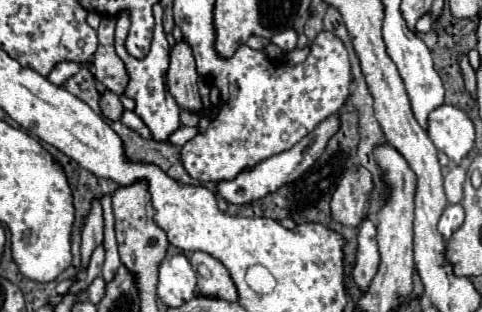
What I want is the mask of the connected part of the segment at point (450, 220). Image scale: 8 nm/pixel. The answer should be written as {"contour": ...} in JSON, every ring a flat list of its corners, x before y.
{"contour":[[449,204,439,220,439,232,443,234,445,240,451,238,451,234,463,224,463,206,461,204]]}

